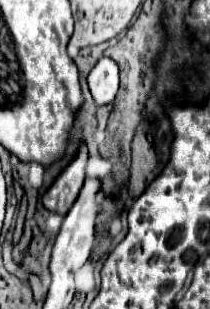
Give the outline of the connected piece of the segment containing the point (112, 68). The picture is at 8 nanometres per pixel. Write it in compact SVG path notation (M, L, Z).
M108 56L100 58L88 74L88 86L96 104L110 104L114 100L118 92L118 80L120 80L118 64Z

